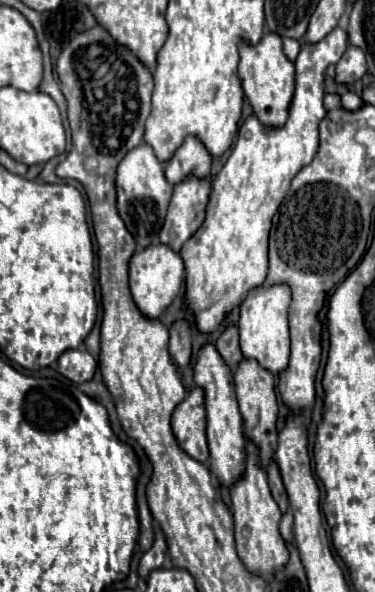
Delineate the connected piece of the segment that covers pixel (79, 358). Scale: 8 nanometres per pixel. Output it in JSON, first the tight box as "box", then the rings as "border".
{"box":[58,349,96,383],"border":[[[70,349],[60,355],[58,371],[74,383],[86,383],[94,377],[96,359],[84,349]]]}

